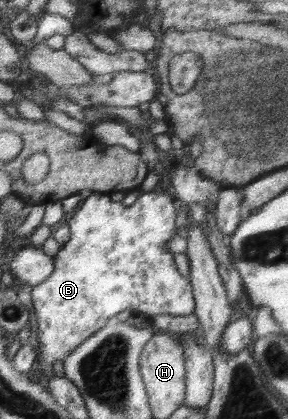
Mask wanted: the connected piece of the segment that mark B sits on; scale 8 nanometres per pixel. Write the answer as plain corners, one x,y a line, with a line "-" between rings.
152,191
139,192
133,205
124,206
113,202
108,193
91,192
74,212
67,217
70,238
54,256
54,269
49,277
33,287
31,293
34,313
37,314
37,341
39,373
55,361
64,361
81,343
95,332
115,320
117,313
131,309
134,315
143,313
155,318
159,315
190,315
197,302
193,285
188,277
183,277
175,264
175,253
165,253
161,249
163,241
175,235
173,227
173,197

